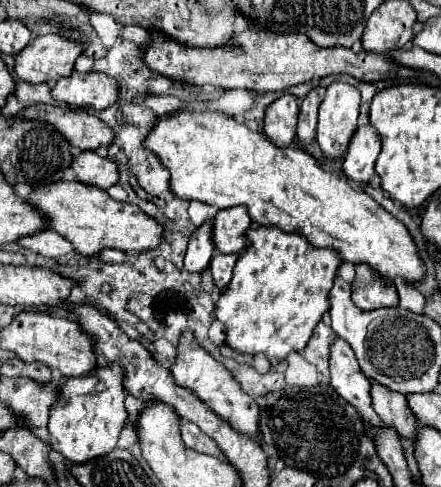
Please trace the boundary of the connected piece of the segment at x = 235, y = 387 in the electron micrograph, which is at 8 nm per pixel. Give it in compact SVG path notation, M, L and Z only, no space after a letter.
M184 330L178 346L176 346L176 358L172 364L172 376L178 386L194 390L202 402L206 402L220 418L230 422L234 430L246 436L258 436L258 416L260 416L260 406L258 402L248 396L242 386L234 380L234 376L226 370L224 364L216 362L204 348L200 348L194 340L194 334L190 330Z

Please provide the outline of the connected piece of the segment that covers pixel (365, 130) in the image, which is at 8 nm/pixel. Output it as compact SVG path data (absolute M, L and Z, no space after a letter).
M372 124L358 126L348 144L342 164L346 178L350 178L354 184L370 182L378 154L380 154L380 134L376 132L376 128Z

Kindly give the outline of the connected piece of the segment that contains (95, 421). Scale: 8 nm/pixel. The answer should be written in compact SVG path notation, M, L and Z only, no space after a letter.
M118 366L96 368L82 378L68 378L66 384L60 386L60 398L50 410L50 448L72 464L84 464L112 452L128 418L124 398L122 370L118 370Z

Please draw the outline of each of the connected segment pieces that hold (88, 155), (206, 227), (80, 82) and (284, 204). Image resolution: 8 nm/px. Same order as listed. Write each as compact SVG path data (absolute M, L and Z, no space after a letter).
M90 150L76 156L72 168L78 174L78 180L84 184L94 184L102 190L108 190L118 182L118 166L114 166L110 158L102 158Z
M208 220L192 234L188 242L188 252L184 256L184 268L192 274L206 270L214 252L216 248L212 242L212 220Z
M72 72L56 82L52 98L76 108L104 110L118 100L118 82L102 72Z
M182 110L172 118L162 118L154 126L154 132L148 134L146 148L154 150L162 164L170 170L170 186L180 198L202 200L216 208L246 206L254 224L276 226L292 234L298 232L316 248L334 248L340 252L344 262L368 264L380 272L388 284L394 284L396 276L406 282L416 282L424 276L424 262L420 260L406 226L392 214L386 214L386 210L382 210L366 192L350 186L346 178L324 170L308 152L292 146L278 148L268 138L248 130L246 124L240 124L224 112Z

